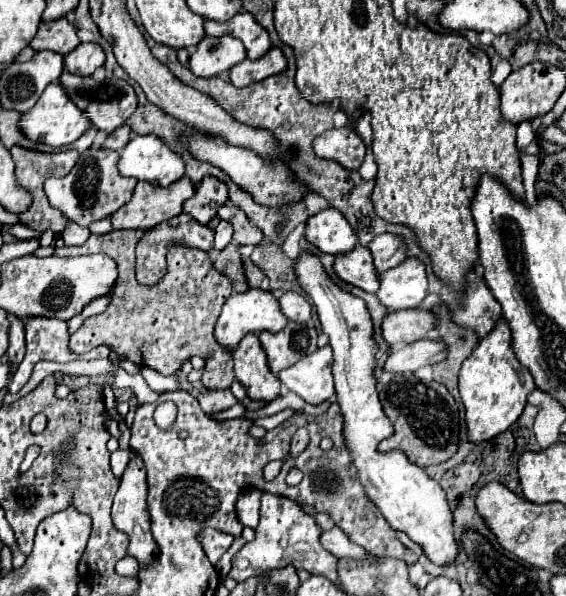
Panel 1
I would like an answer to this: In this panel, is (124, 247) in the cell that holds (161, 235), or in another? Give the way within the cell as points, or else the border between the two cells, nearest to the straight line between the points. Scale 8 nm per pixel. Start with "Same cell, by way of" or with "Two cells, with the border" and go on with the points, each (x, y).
Two cells, with the border (145, 230), (145, 233), (141, 236), (141, 239), (138, 242), (135, 242), (136, 279), (141, 284)

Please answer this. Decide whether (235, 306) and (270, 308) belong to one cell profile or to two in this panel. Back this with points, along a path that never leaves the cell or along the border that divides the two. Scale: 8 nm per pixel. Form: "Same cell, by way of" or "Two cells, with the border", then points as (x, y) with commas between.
Same cell, by way of (252, 308)

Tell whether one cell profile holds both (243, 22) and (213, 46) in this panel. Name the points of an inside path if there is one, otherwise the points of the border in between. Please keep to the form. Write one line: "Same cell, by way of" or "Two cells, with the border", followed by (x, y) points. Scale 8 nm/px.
Two cells, with the border (206, 36), (232, 35), (232, 37), (237, 37), (238, 39), (240, 39), (240, 41), (244, 44), (244, 47), (246, 48), (247, 58)

